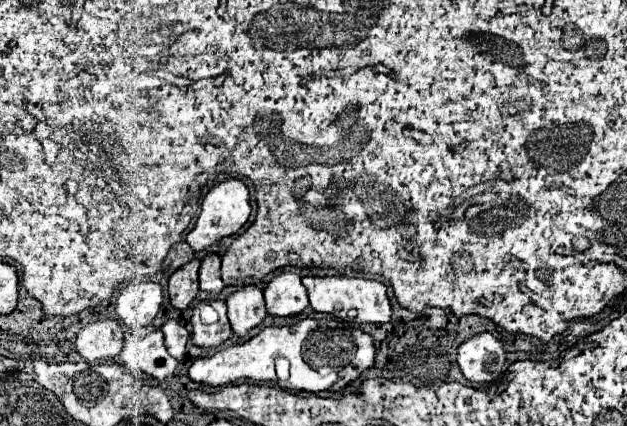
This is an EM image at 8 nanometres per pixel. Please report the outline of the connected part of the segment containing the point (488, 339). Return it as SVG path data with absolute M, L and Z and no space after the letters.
M490 333L472 335L458 347L458 367L472 383L492 383L498 379L506 363L502 343Z

